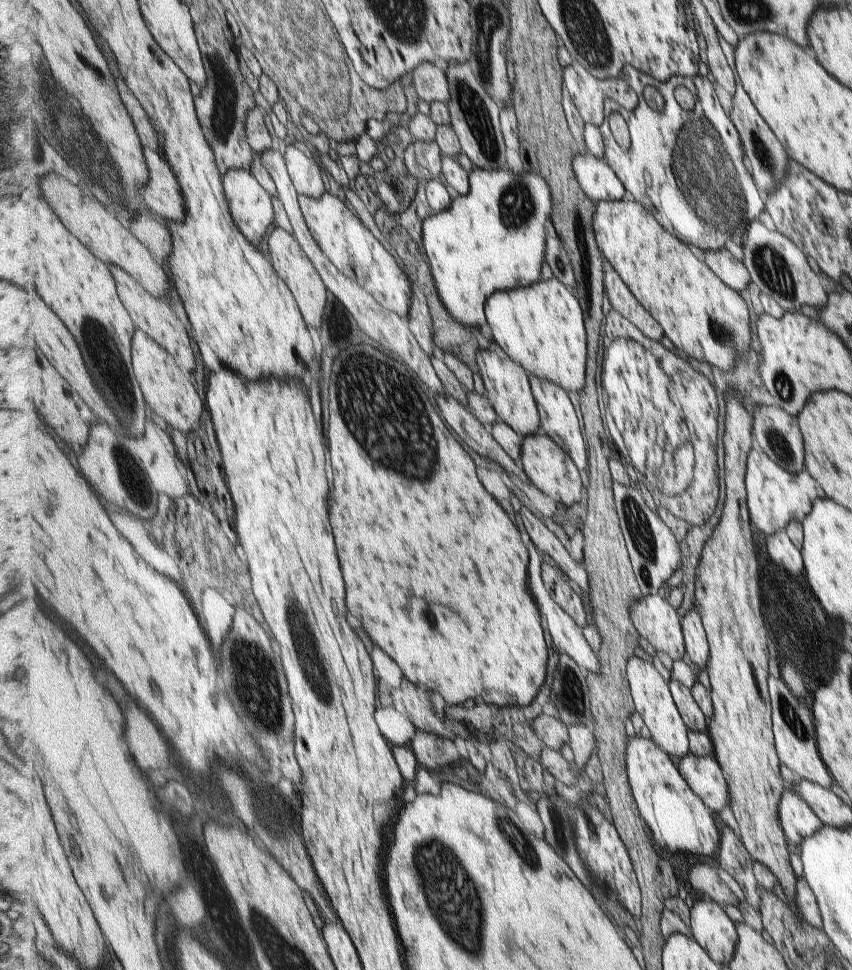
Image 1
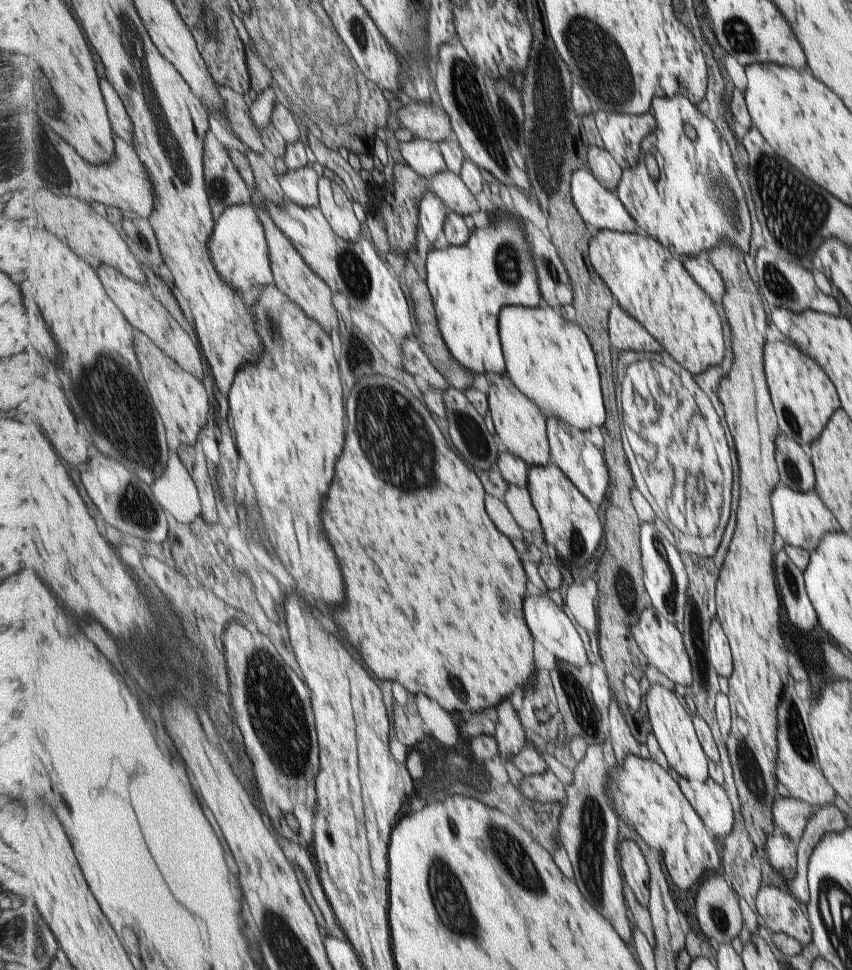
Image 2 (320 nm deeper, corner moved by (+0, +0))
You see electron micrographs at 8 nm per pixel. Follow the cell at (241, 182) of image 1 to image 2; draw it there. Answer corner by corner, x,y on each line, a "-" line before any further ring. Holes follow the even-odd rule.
233,204
225,212
221,212
221,218
216,222
210,250
213,264
220,269
221,276
225,276
225,282
235,290
247,292
253,290
253,286
265,288
276,285
268,234
265,233
264,221
261,220
254,204

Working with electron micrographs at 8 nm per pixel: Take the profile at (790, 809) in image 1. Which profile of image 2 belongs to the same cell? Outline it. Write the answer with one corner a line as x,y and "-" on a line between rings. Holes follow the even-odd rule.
780,831
767,836
765,852
769,864
785,878
791,880
795,876
796,844

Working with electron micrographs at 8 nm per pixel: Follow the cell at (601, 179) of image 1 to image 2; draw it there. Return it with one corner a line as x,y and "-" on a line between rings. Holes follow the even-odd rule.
587,166
573,172
571,189
575,206
592,231
641,231
616,192
603,186

